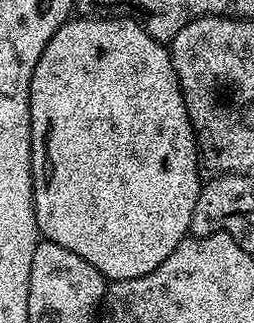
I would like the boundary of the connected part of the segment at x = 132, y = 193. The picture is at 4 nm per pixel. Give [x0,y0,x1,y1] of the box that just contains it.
[30,16,202,282]

